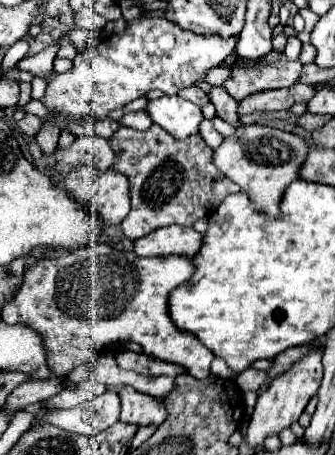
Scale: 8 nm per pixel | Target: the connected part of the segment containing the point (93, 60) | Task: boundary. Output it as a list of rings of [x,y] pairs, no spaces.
[[[168,19],[134,21],[126,27],[126,31],[110,35],[96,47],[78,53],[70,71],[52,71],[48,75],[48,87],[42,103],[54,117],[42,119],[42,123],[50,121],[60,131],[66,131],[72,123],[82,123],[86,119],[100,121],[152,89],[176,95],[184,87],[202,83],[204,75],[212,67],[226,63],[236,41],[236,37],[222,39],[218,35],[194,35],[192,31],[182,31],[178,23],[170,23]]]

